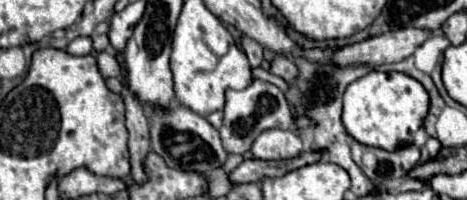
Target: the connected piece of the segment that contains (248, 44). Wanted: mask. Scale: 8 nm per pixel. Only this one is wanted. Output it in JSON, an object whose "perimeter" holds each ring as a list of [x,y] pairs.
{"perimeter":[[[243,36],[243,50],[245,50],[251,66],[253,66],[253,68],[259,68],[261,62],[263,62],[263,48],[261,48],[255,40]]]}

